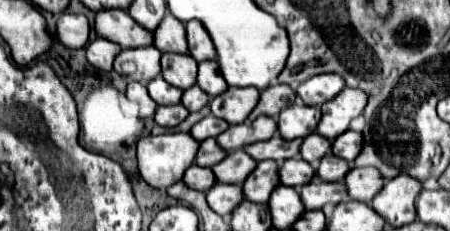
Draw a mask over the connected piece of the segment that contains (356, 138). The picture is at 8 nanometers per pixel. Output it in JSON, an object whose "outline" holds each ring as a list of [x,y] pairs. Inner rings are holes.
{"outline":[[[347,130],[343,132],[341,136],[337,136],[331,144],[331,152],[347,162],[353,162],[355,156],[359,154],[361,150],[361,144],[363,144],[363,138],[359,132],[353,132],[353,130]]]}

